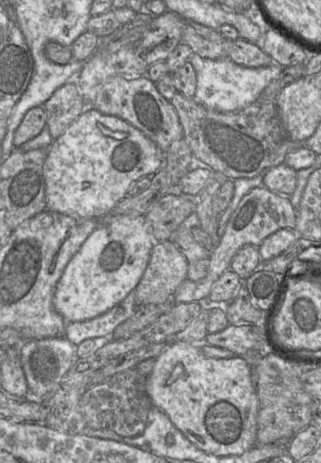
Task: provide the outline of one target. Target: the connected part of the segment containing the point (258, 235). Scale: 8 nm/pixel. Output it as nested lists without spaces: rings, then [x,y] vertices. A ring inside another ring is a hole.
[[[261,184],[251,189],[239,202],[230,216],[218,246],[211,252],[207,275],[196,282],[185,279],[174,291],[172,299],[176,304],[197,302],[209,296],[211,289],[220,276],[230,268],[233,256],[245,245],[259,247],[262,241],[279,229],[295,229],[296,210],[289,198],[273,193]]]

